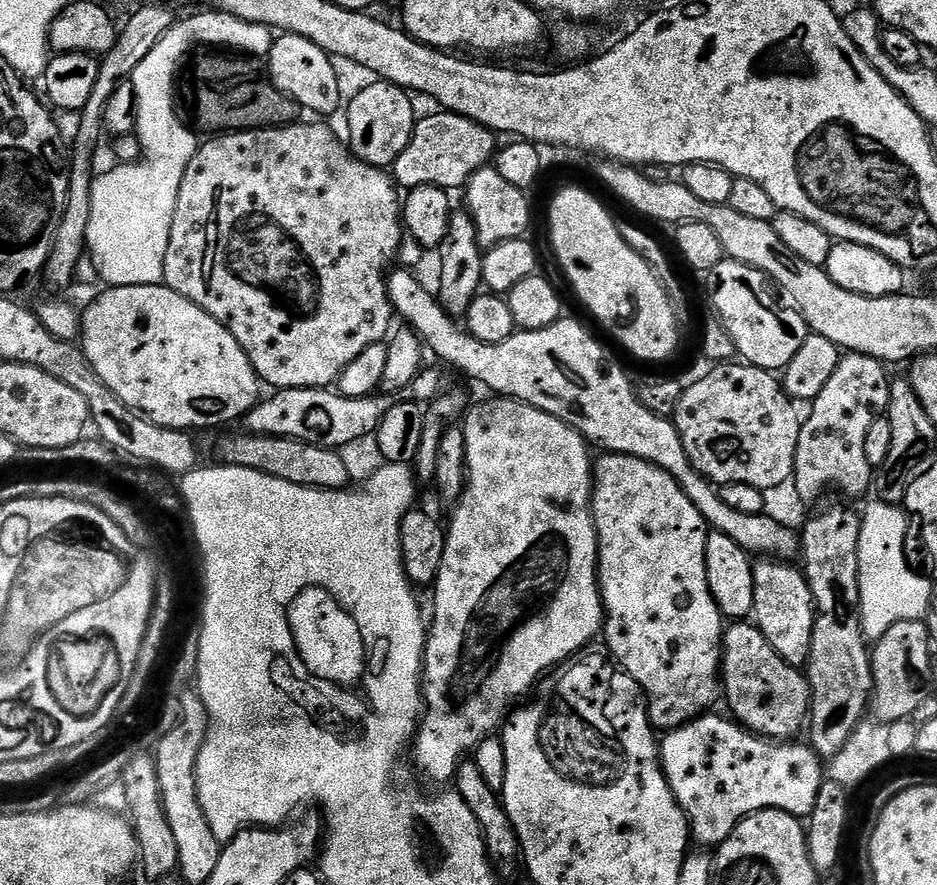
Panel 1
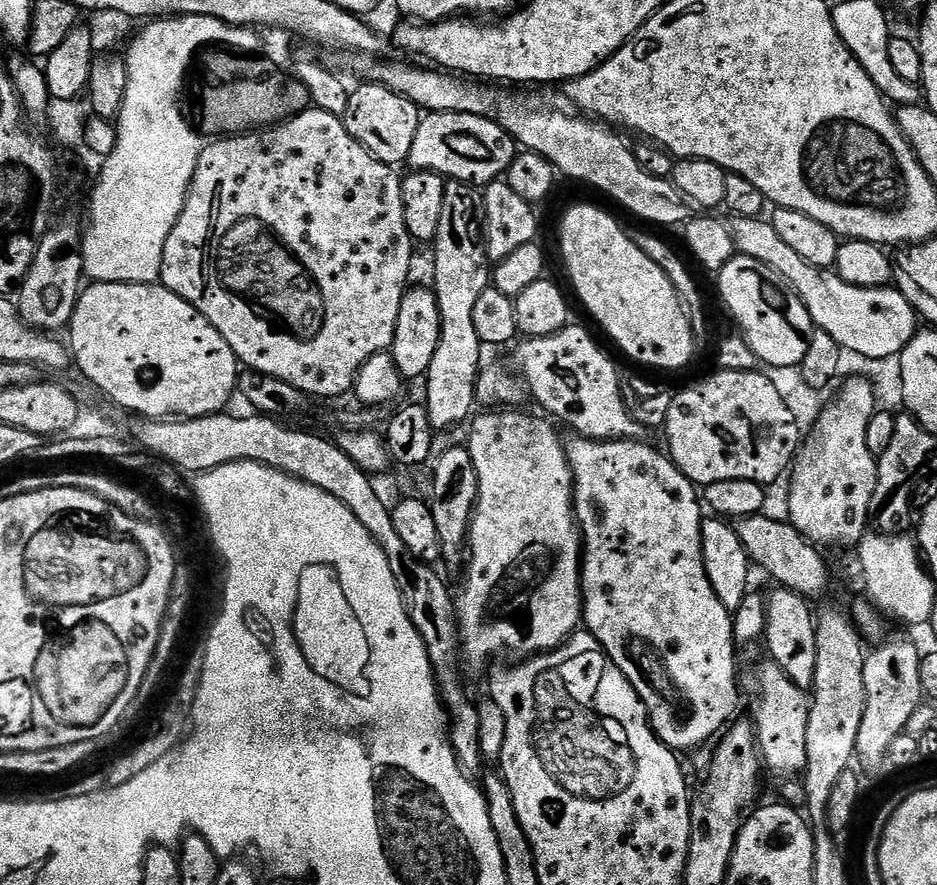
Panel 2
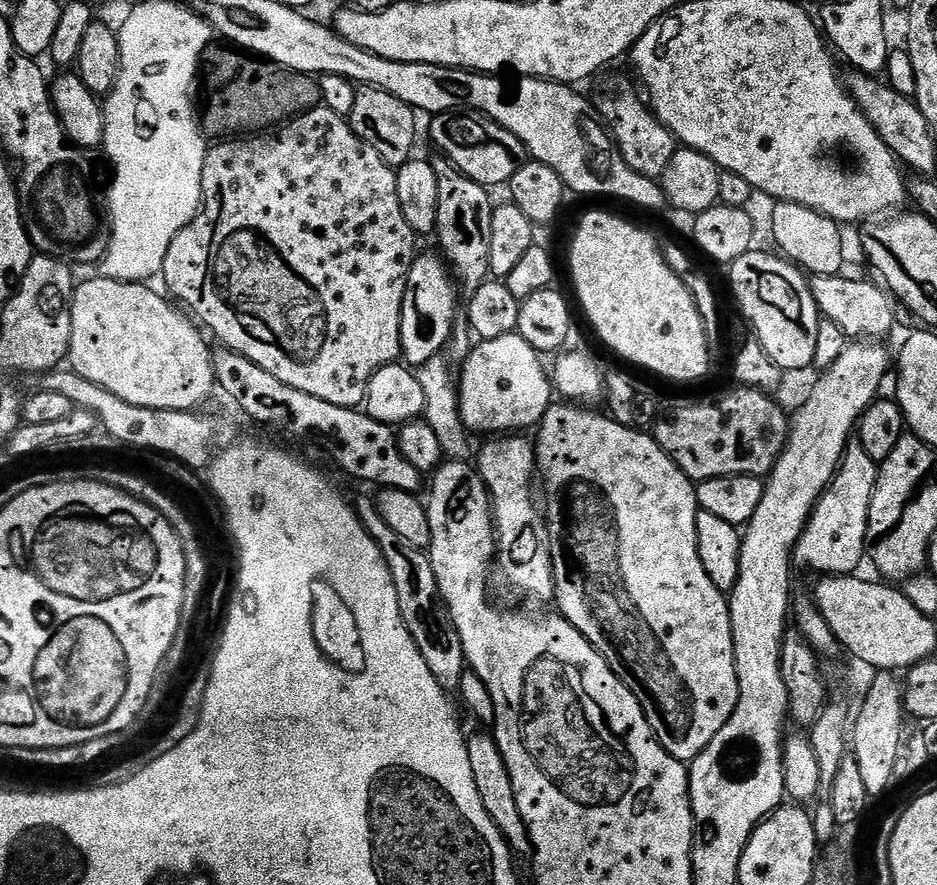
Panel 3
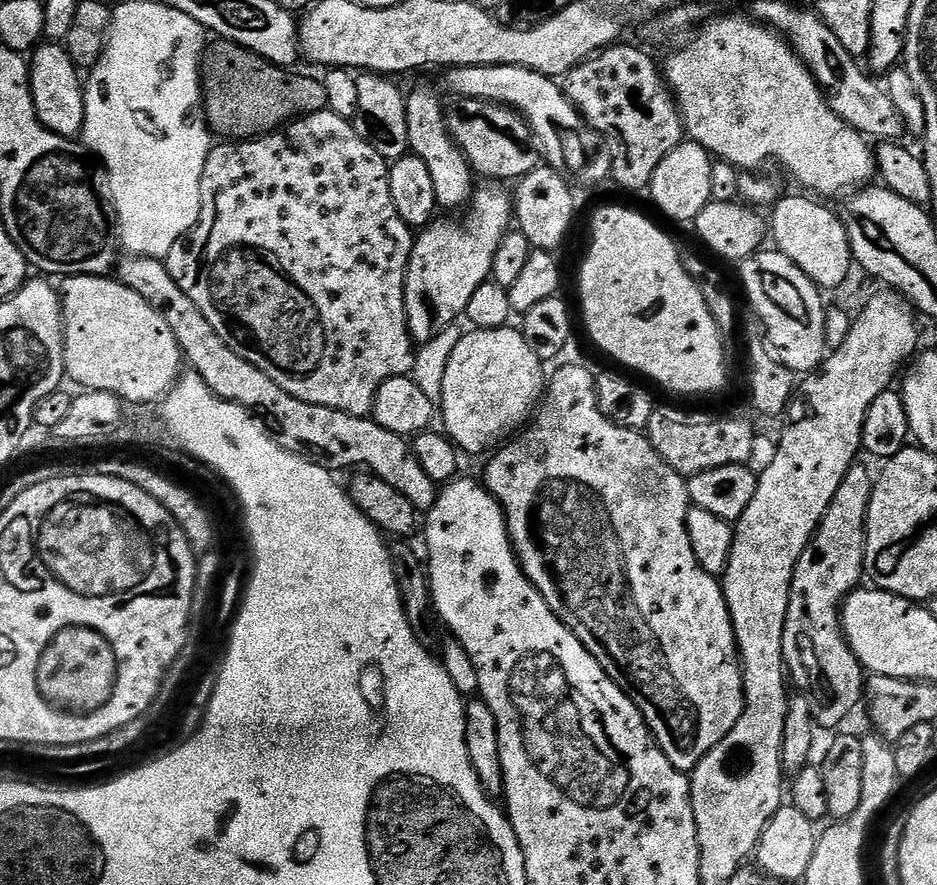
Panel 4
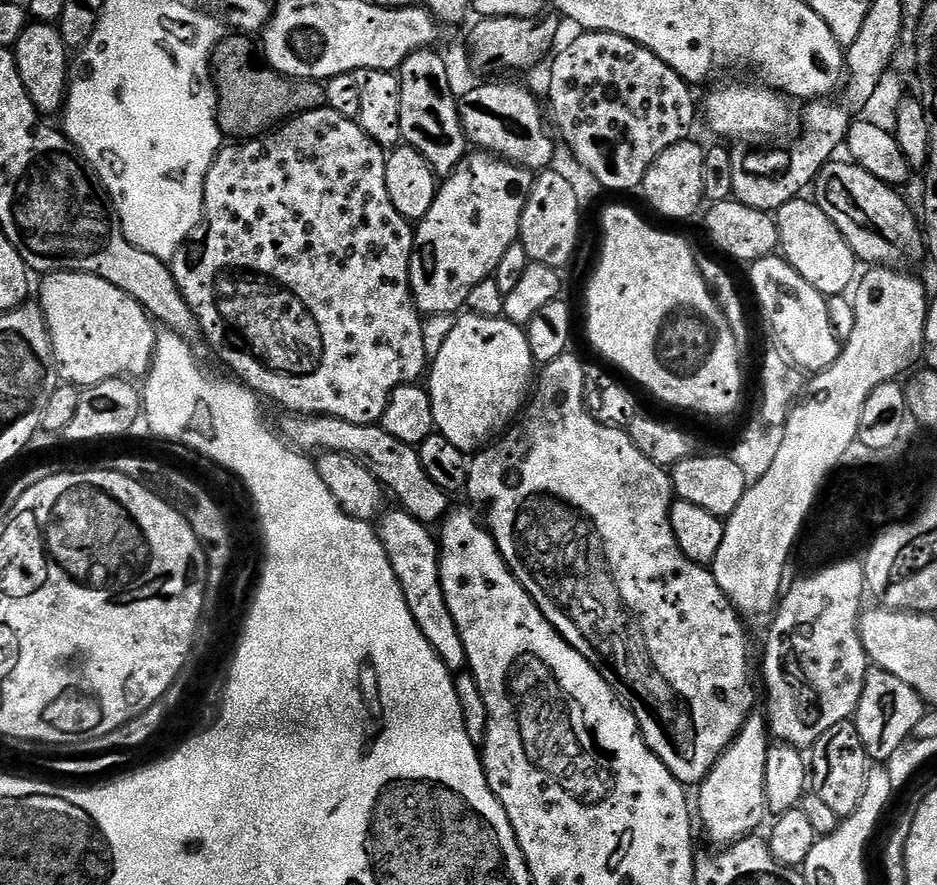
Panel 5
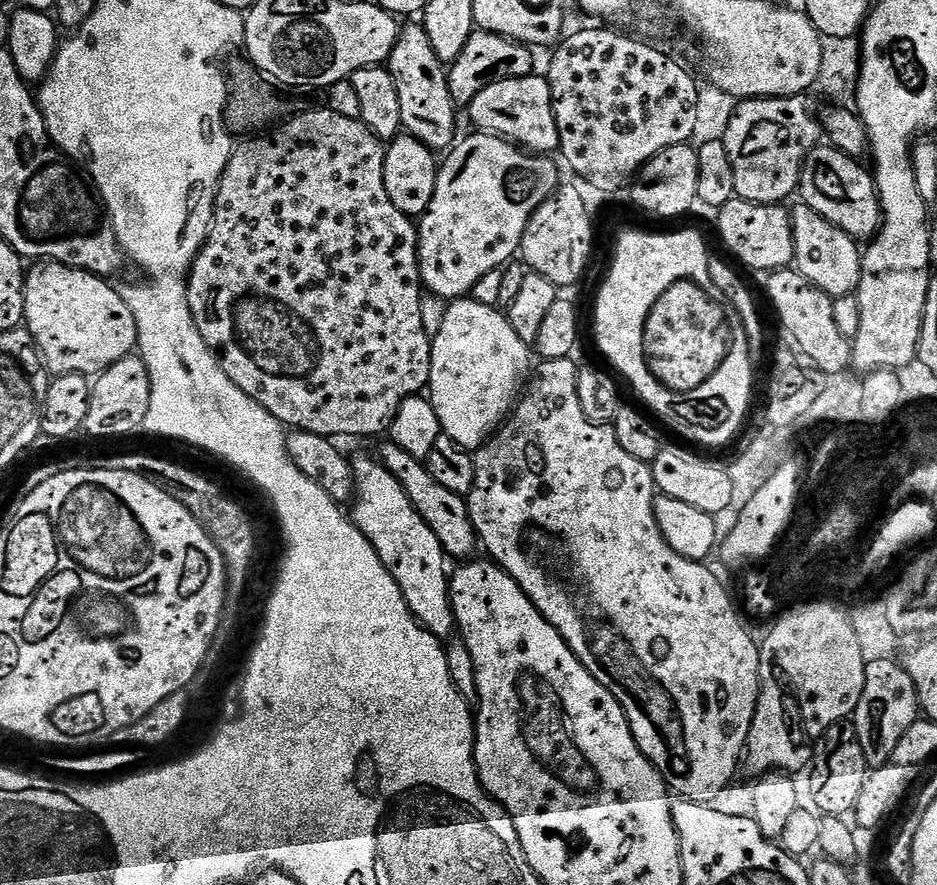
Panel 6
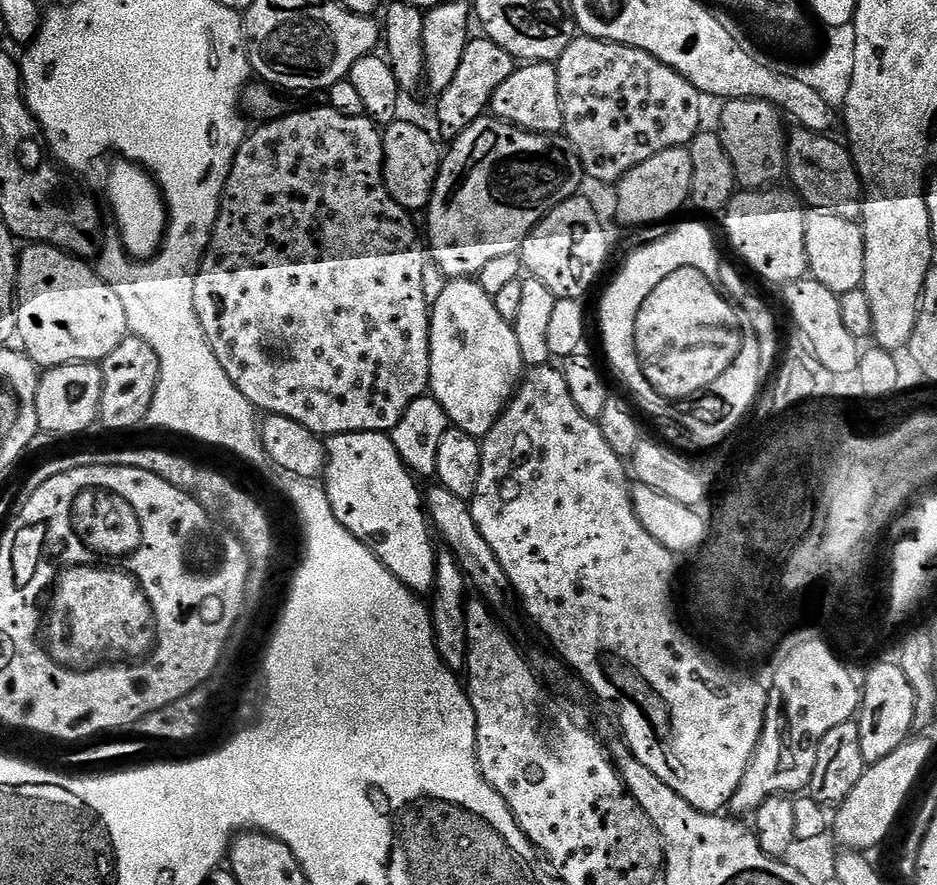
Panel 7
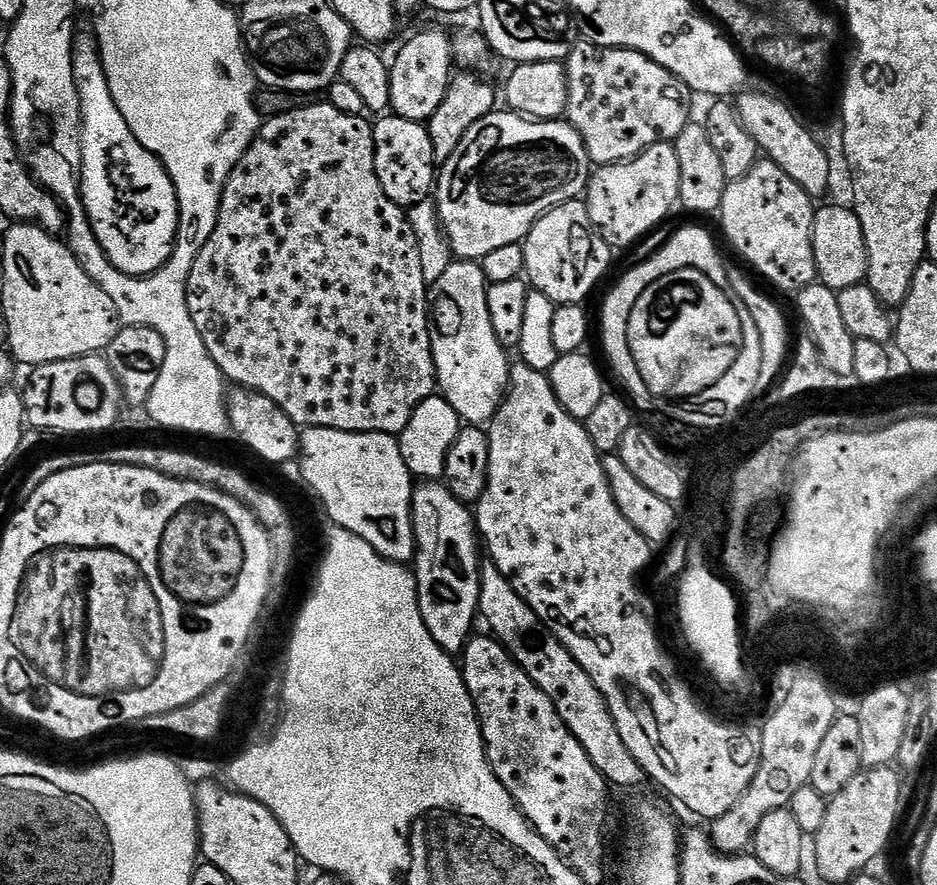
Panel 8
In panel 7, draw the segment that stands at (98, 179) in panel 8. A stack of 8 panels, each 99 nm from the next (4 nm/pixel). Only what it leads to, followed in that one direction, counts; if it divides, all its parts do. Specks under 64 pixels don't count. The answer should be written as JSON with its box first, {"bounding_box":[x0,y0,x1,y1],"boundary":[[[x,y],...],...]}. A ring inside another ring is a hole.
{"bounding_box":[108,159,167,260],"boundary":[[[115,159],[108,164],[108,204],[118,226],[116,232],[129,254],[145,260],[152,257],[164,241],[167,228],[164,194],[147,168],[133,164],[131,160]]]}

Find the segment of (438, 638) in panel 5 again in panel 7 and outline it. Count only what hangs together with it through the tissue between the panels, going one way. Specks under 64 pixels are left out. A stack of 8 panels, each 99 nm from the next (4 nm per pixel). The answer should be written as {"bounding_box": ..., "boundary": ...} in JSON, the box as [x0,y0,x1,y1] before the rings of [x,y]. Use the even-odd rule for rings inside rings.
{"bounding_box":[322,432,438,594],"boundary":[[[351,432],[327,437],[322,487],[328,496],[334,518],[342,522],[350,535],[362,541],[388,567],[390,574],[394,574],[394,578],[402,581],[411,592],[428,594],[436,583],[438,548],[432,545],[430,521],[422,503],[421,489],[416,489],[416,483],[417,477],[404,465],[398,450],[394,450],[389,433]]]}

